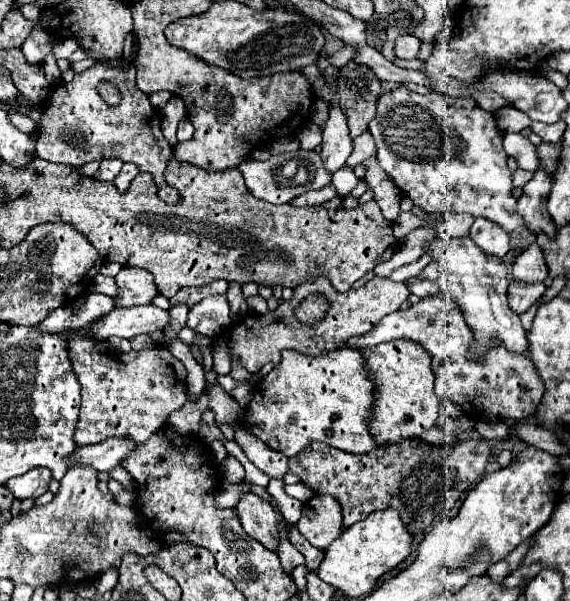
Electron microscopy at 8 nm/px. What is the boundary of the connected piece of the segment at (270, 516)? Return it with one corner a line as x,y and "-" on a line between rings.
247,493
235,507
239,511
241,525
249,537
263,543
269,551
277,551
281,539
281,521
273,507
261,497

